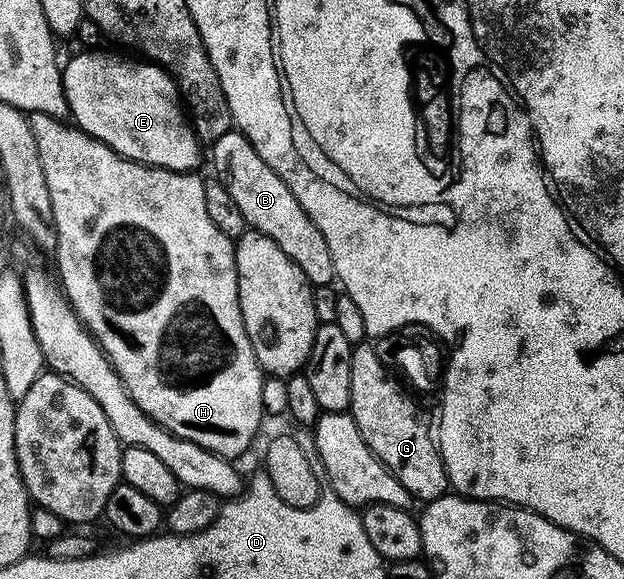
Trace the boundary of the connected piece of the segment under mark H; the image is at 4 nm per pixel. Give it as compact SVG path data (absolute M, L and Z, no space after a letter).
M34 113L31 118L33 131L35 132L35 144L39 144L39 158L43 160L43 176L47 176L47 189L51 191L51 208L53 209L53 223L57 229L57 248L55 257L57 257L57 270L55 269L56 277L59 279L59 285L69 300L73 311L77 313L81 323L84 324L86 330L97 339L103 353L109 357L109 363L115 368L115 372L123 380L123 384L129 389L130 396L135 400L135 404L139 404L139 408L143 408L143 412L147 416L151 416L163 428L167 428L175 436L179 436L183 440L191 440L195 444L199 444L203 448L207 448L216 454L222 454L224 458L233 460L236 459L236 454L241 454L253 441L257 438L257 433L261 430L261 418L266 417L265 409L263 408L263 384L265 378L261 366L257 362L255 356L255 348L251 348L251 340L247 336L247 328L243 324L243 316L239 308L239 292L237 291L237 256L235 253L234 239L224 235L211 222L210 216L207 216L206 201L204 200L205 183L201 178L193 172L182 172L180 170L164 170L158 166L145 166L142 162L130 162L128 158L119 156L111 148L107 148L107 144L103 144L99 140L95 140L89 134L84 134L82 130L74 128L72 125L67 125L62 119L54 118L52 114Z

